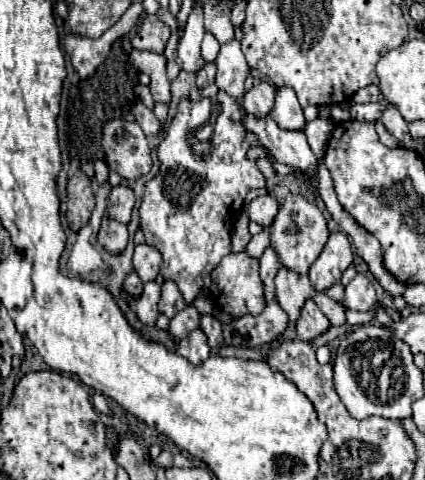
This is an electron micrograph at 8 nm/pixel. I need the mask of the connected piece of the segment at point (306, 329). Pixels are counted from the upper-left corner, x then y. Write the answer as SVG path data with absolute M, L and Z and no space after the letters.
M309 298L301 310L301 316L297 320L297 338L299 340L313 340L315 336L323 334L329 328L329 320L325 318L325 314L315 306L313 298Z

